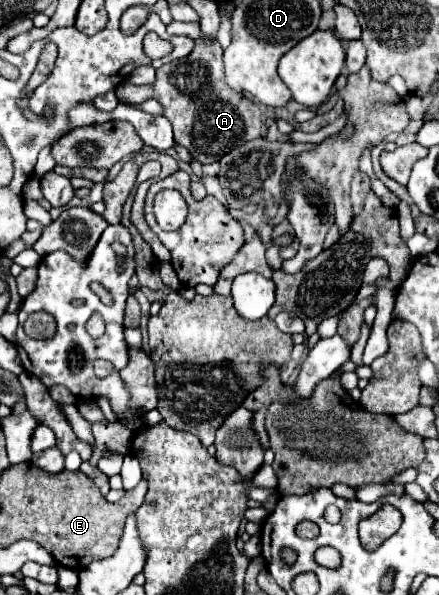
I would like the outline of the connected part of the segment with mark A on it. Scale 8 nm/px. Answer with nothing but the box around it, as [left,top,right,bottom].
[116,38,262,164]

